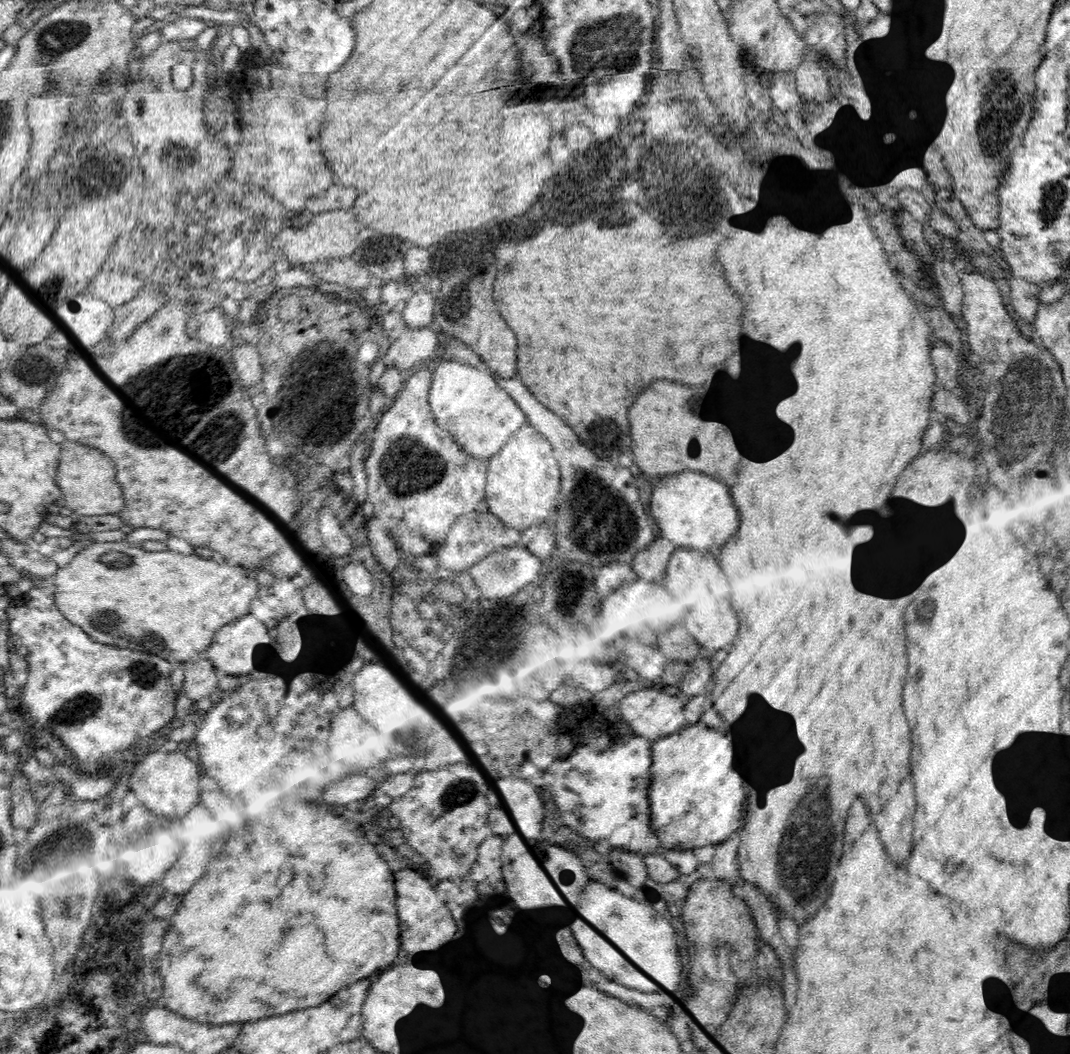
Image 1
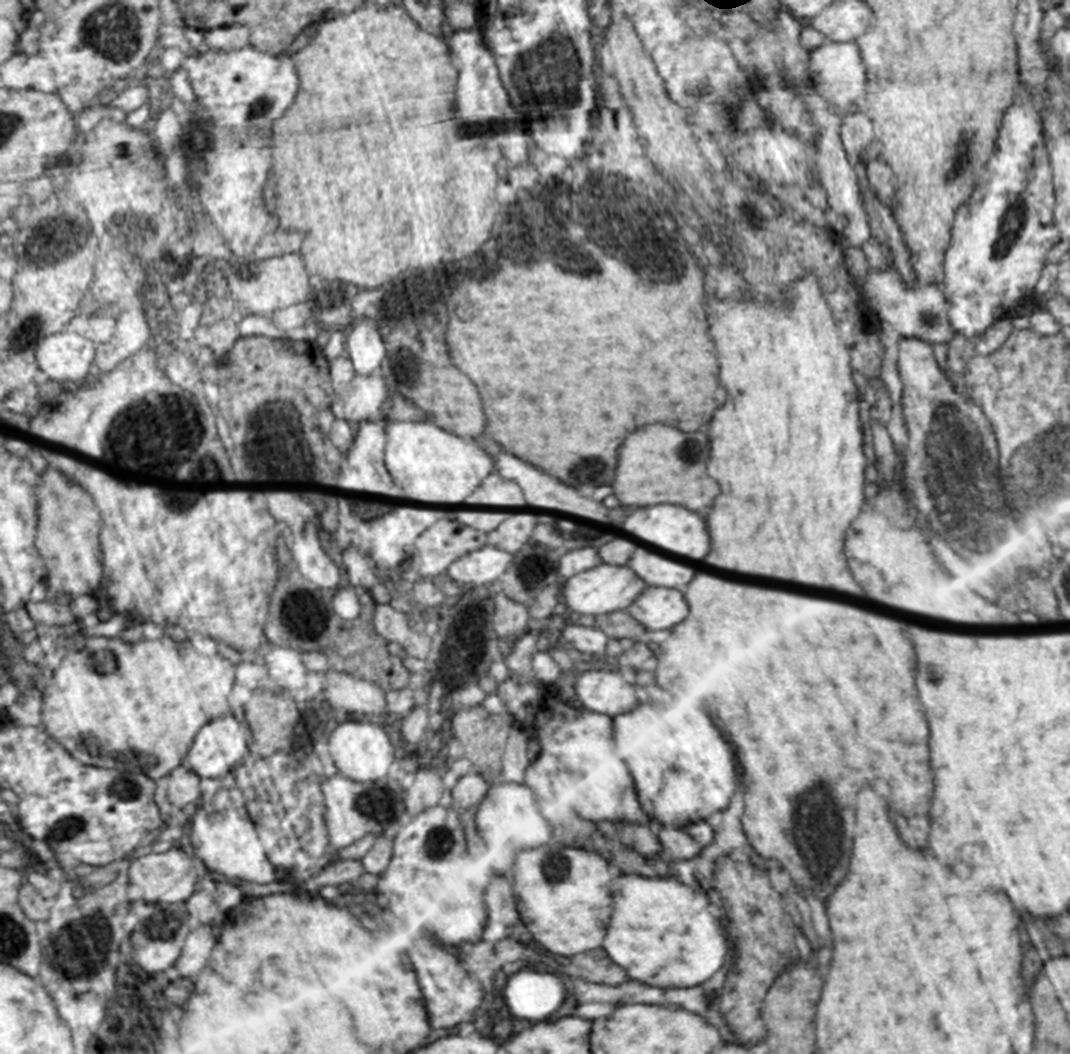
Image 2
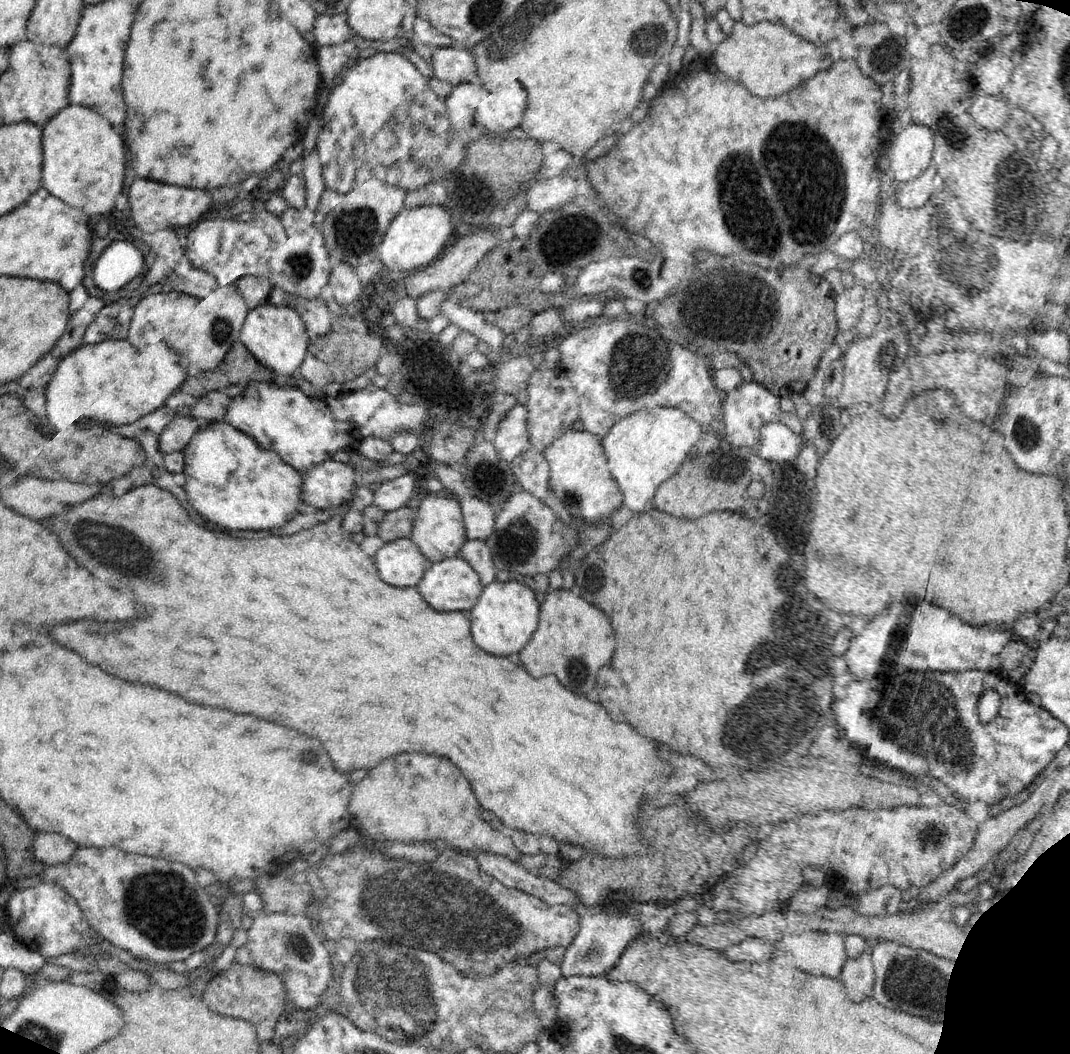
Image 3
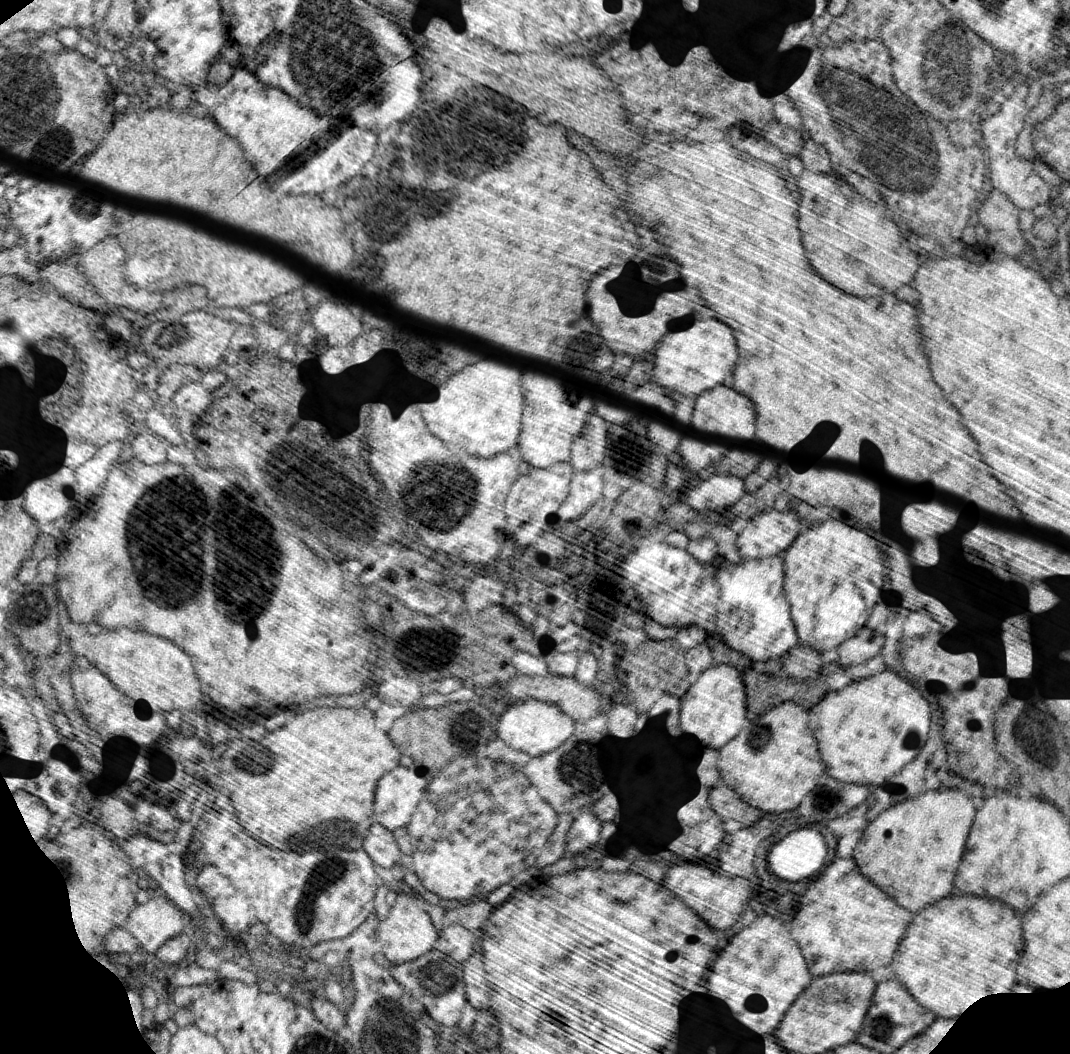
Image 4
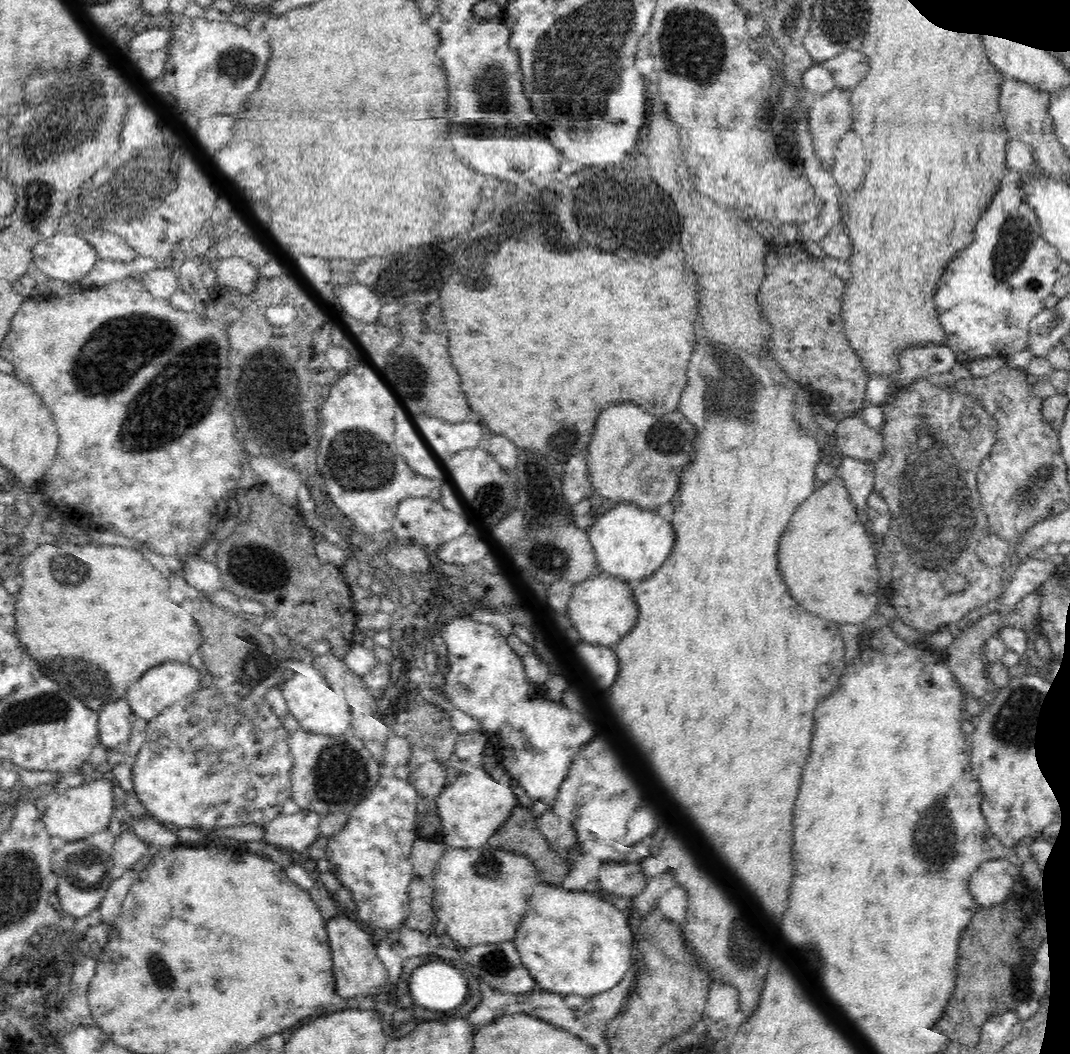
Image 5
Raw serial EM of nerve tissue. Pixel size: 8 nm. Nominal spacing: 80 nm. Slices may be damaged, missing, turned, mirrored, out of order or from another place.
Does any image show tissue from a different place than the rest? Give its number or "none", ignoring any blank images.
none

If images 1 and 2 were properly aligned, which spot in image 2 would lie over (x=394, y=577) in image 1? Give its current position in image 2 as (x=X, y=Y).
(x=376, y=594)

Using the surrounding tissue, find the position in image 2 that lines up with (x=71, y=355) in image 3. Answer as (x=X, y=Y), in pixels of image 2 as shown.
(x=653, y=983)

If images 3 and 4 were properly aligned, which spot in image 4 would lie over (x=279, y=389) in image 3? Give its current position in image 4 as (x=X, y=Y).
(x=738, y=658)

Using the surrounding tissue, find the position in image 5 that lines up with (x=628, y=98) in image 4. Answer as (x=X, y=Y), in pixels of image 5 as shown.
(x=759, y=291)

